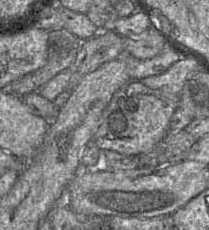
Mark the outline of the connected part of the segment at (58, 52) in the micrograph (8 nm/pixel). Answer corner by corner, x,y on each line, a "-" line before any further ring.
65,28
48,31
47,62
33,73
37,89
63,70
69,69
82,45
82,40

